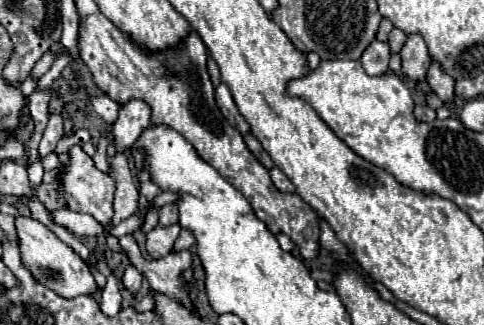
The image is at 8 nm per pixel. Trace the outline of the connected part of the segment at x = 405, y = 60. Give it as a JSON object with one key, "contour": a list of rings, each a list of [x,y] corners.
{"contour":[[[409,35],[401,49],[401,71],[409,81],[423,81],[431,65],[431,55],[421,35]]]}

